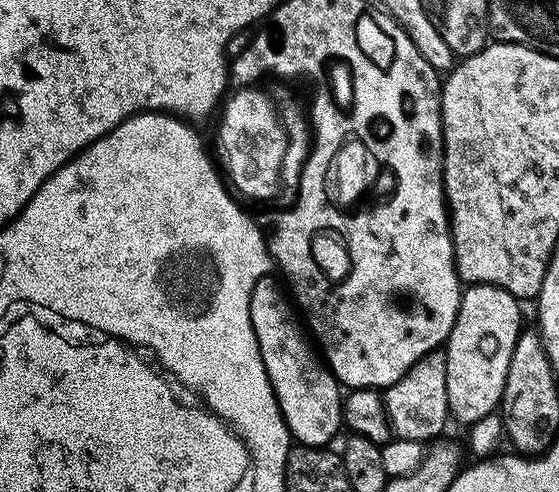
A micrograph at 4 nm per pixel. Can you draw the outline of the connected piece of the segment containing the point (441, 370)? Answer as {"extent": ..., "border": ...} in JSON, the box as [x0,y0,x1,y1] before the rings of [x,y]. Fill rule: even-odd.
{"extent":[385,351,452,443],"border":[[[443,351],[421,359],[385,393],[387,418],[391,420],[392,434],[400,441],[435,443],[444,436],[447,424],[452,424],[449,407],[449,363]]]}

